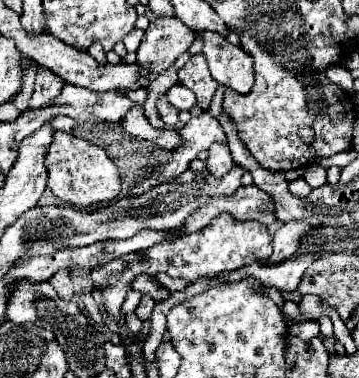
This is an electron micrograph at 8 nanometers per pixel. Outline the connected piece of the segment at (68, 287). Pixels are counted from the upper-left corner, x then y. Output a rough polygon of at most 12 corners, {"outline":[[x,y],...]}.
{"outline":[[58,271],[50,285],[60,299],[72,301],[70,271]]}

